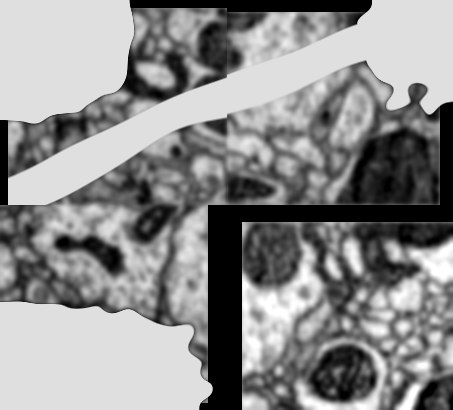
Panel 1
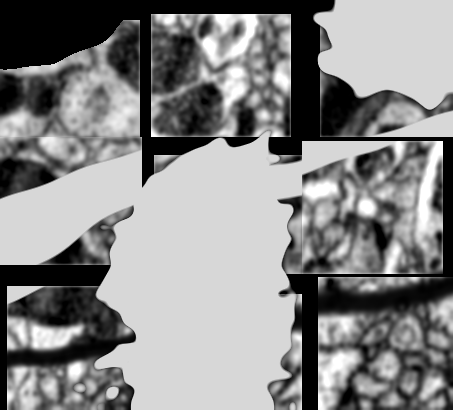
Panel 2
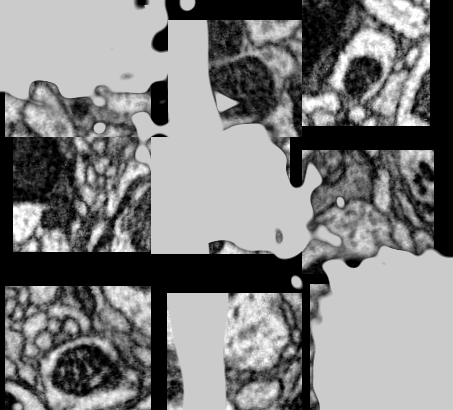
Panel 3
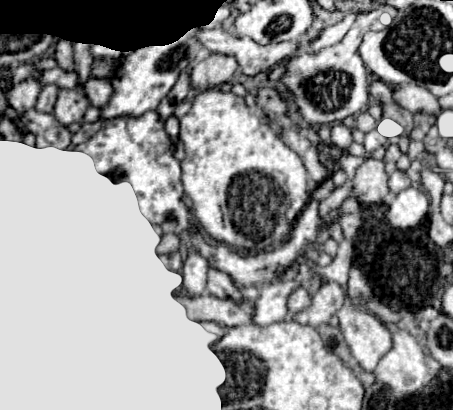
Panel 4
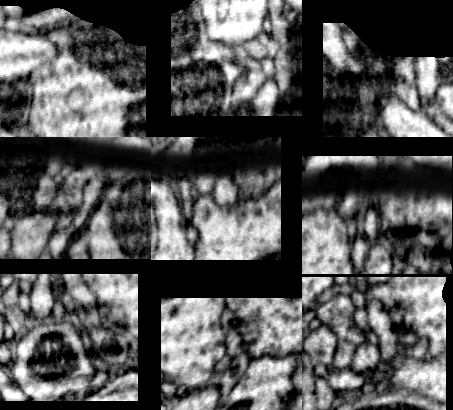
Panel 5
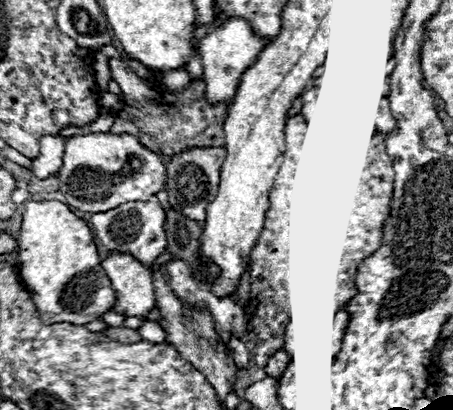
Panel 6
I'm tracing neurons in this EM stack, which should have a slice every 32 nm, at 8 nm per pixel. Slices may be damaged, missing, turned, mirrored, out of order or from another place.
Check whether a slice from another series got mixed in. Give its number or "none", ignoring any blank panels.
6

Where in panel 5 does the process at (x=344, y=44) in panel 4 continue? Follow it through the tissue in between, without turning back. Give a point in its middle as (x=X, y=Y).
(x=49, y=363)

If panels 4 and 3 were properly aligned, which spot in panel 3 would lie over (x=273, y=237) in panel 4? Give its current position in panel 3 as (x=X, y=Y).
(x=145, y=185)

